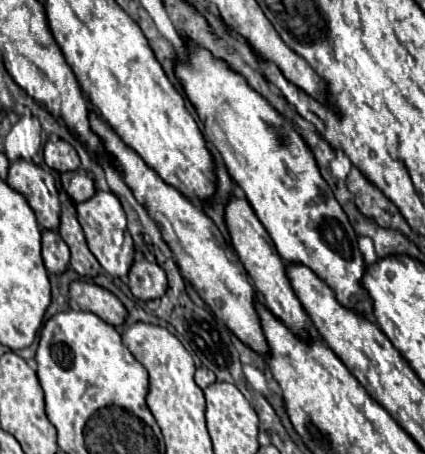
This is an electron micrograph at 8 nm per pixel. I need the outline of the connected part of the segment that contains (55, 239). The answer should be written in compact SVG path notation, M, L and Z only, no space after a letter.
M43 231L43 261L53 275L61 275L69 267L69 247L57 231Z

